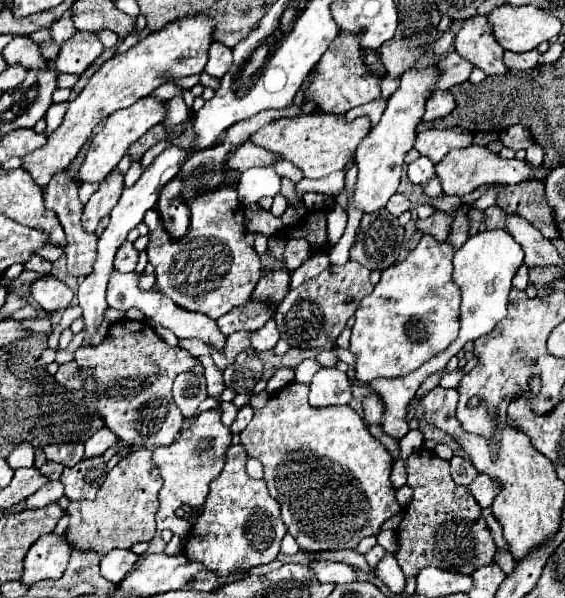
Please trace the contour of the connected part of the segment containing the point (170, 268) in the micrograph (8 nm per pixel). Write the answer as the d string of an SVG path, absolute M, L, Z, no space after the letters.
M230 185L196 197L190 209L190 231L182 239L170 237L162 227L156 209L146 213L144 223L150 227L150 243L146 247L148 261L156 265L154 275L162 295L186 311L198 311L218 319L250 301L260 279L260 259L254 247L246 243L244 207Z

